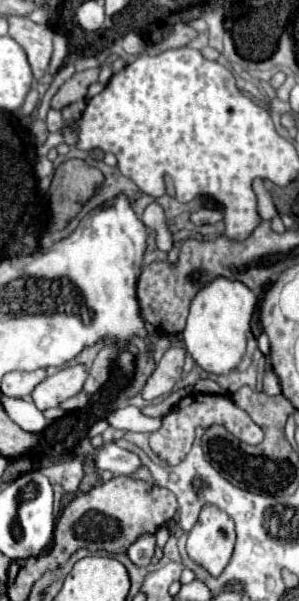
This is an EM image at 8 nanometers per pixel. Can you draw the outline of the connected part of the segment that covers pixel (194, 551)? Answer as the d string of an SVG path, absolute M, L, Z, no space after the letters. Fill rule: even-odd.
M205 505L199 513L199 521L189 531L187 553L209 575L219 577L235 547L233 519L217 505Z

